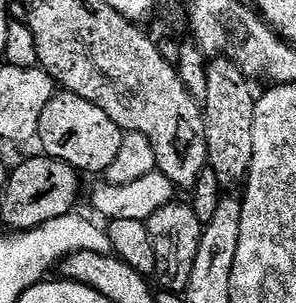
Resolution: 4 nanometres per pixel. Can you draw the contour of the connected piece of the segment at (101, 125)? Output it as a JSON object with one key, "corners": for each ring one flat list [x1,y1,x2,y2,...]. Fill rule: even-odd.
{"corners":[[64,90,54,91,51,102,43,106,43,118,39,118,37,140,41,144,40,151,46,156,62,160,77,169,78,173,97,172,104,174,115,162,119,154,123,133,99,106,87,102,87,98,79,98,79,94,71,94]]}

